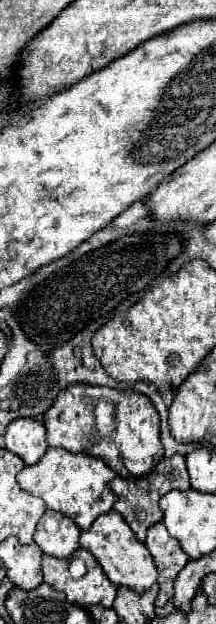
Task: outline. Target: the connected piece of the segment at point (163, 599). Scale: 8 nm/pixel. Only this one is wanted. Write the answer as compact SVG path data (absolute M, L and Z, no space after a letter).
M156 522L152 530L148 530L148 538L144 544L148 546L150 554L154 554L156 566L160 570L160 576L158 576L160 594L158 594L156 606L164 606L174 596L174 588L172 588L174 578L178 576L178 572L186 566L190 558L182 550L182 546L178 546L178 540L168 534L162 522Z

